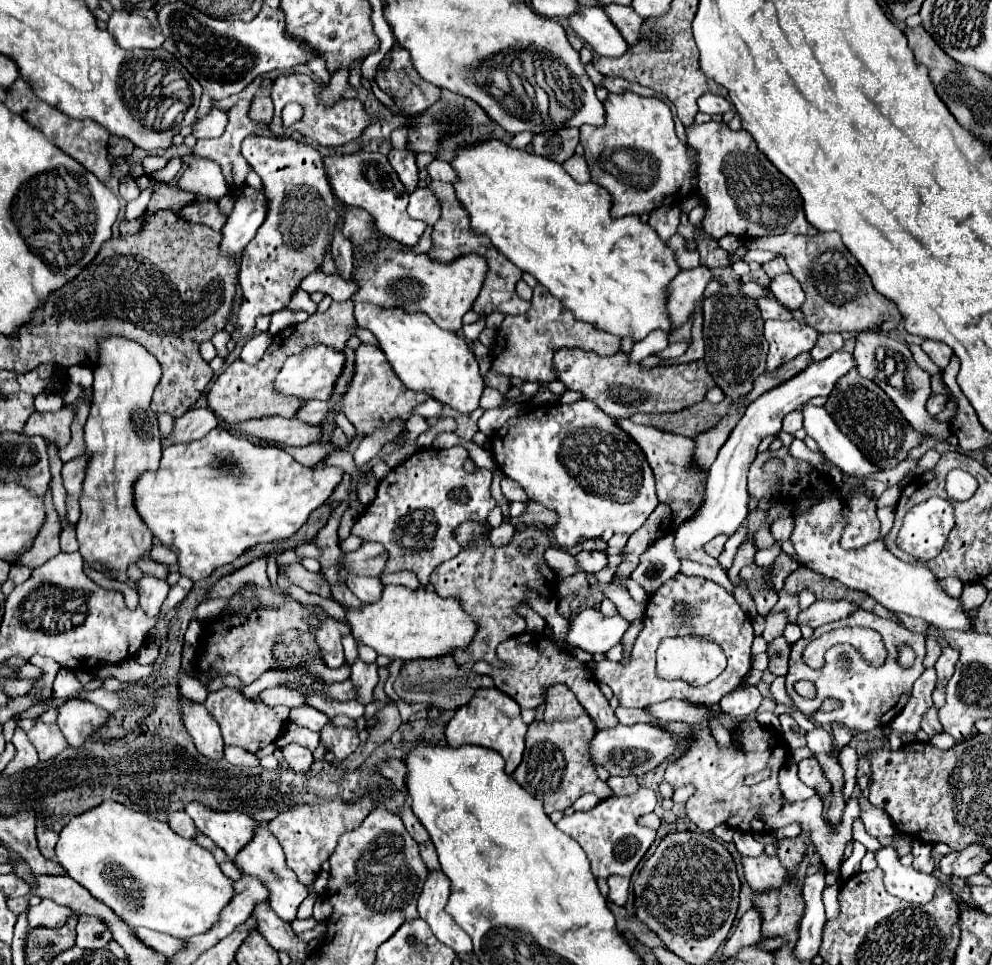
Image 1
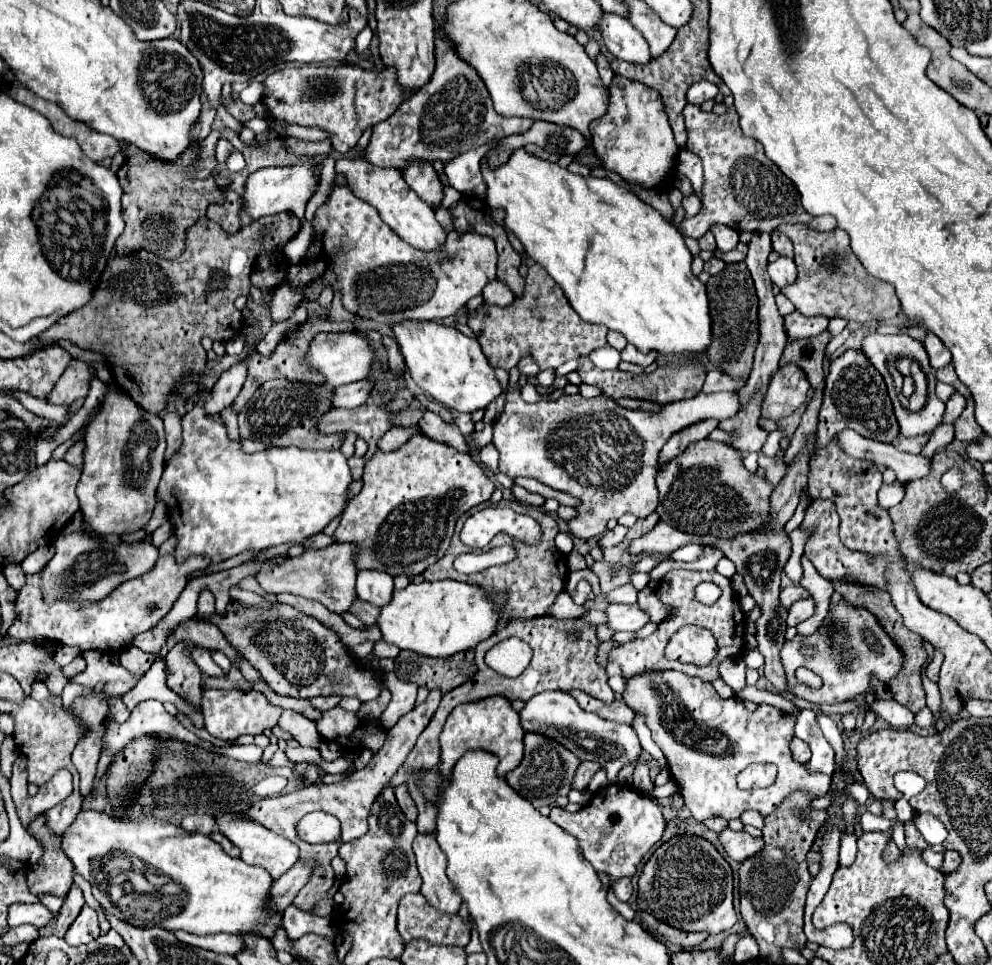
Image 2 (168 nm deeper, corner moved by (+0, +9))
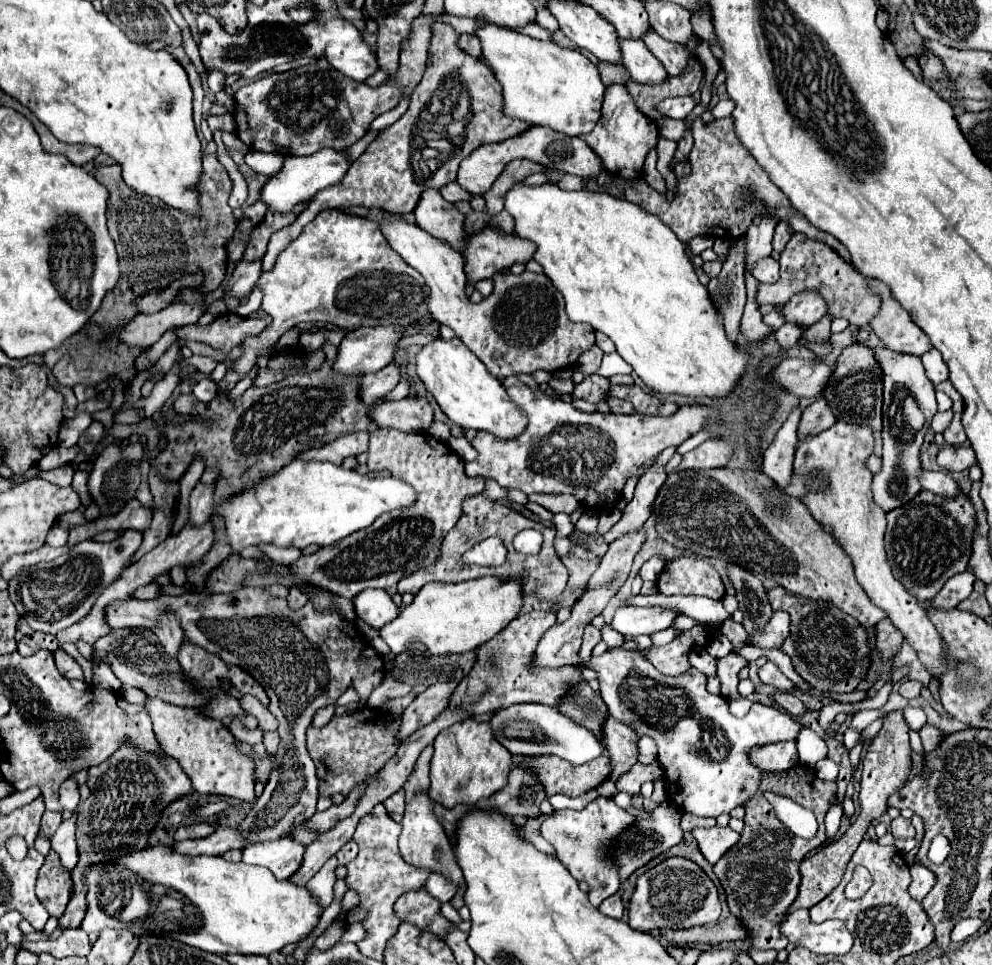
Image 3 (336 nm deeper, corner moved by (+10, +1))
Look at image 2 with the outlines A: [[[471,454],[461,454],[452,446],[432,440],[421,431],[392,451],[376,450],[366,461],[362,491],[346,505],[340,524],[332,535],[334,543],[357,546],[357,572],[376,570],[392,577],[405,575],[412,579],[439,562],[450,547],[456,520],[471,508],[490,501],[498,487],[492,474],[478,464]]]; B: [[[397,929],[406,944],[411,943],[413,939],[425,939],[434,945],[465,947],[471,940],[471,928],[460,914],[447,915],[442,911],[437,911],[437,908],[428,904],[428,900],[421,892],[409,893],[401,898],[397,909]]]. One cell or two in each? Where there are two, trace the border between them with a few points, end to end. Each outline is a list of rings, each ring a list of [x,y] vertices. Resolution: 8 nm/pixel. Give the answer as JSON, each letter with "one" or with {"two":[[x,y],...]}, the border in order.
{"A":"one","B":"one"}

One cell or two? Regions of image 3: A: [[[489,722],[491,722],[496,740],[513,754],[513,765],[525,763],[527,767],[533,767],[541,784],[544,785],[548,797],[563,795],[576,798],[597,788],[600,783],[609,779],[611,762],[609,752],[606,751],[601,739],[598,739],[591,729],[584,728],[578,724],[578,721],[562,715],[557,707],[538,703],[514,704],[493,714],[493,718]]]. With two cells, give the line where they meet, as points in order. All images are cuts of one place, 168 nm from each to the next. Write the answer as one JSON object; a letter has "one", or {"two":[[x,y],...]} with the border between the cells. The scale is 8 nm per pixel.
{"A":{"two":[[605,750],[600,756],[579,765],[574,765],[552,754],[538,756],[513,755]]}}

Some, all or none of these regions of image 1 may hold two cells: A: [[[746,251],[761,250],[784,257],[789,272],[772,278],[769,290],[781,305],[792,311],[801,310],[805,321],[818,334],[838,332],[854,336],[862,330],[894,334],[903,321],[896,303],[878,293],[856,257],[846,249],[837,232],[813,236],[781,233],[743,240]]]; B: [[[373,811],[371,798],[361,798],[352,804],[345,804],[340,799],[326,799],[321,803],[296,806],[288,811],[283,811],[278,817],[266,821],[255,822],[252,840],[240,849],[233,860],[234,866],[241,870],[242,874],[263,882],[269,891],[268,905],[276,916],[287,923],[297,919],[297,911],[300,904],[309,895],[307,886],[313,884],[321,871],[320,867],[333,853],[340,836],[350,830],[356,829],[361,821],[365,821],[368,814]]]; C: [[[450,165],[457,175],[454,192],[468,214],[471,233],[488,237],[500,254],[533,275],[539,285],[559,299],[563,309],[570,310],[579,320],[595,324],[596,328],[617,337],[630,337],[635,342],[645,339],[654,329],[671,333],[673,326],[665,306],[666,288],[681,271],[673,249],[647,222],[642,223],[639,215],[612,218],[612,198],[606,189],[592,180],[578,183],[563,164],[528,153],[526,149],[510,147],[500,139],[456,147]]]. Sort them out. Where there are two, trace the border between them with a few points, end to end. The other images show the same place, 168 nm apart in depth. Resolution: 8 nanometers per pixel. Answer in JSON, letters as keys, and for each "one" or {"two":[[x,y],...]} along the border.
{"A":{"two":[[789,271],[801,287],[805,297],[800,306],[801,309]]},"B":{"two":[[269,822],[268,829],[276,837],[283,849],[284,860],[287,866],[306,886]]},"C":"one"}

